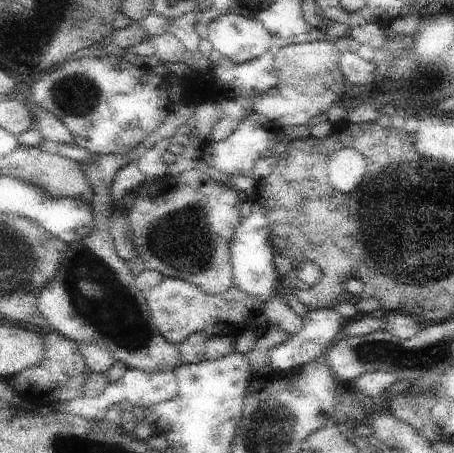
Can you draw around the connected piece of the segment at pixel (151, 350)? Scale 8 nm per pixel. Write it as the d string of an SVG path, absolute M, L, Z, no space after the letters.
M102 154L78 163L85 170L88 181L92 184L95 193L91 203L93 215L95 216L95 228L90 235L80 239L78 243L68 245L66 261L60 265L58 277L54 277L52 281L49 281L37 297L38 309L49 321L51 327L59 331L60 334L77 341L79 344L100 345L100 347L108 350L116 360L124 360L129 368L138 368L147 372L176 369L182 363L179 360L179 347L170 343L159 332L149 310L147 296L136 286L136 277L128 269L128 264L116 254L114 240L112 240L112 234L110 234L114 211L113 197L111 196L112 182L119 174L119 171L128 163L128 156Z

